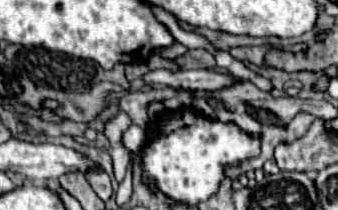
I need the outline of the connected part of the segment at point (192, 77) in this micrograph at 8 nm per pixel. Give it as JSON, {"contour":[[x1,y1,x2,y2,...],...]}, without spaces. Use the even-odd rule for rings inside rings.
{"contour":[[153,70,143,76,147,84,163,84,163,86,173,86,173,88,185,88,185,90,219,90,225,86,233,84,231,76,215,74,211,70,179,70,179,72,169,72,169,70]]}

